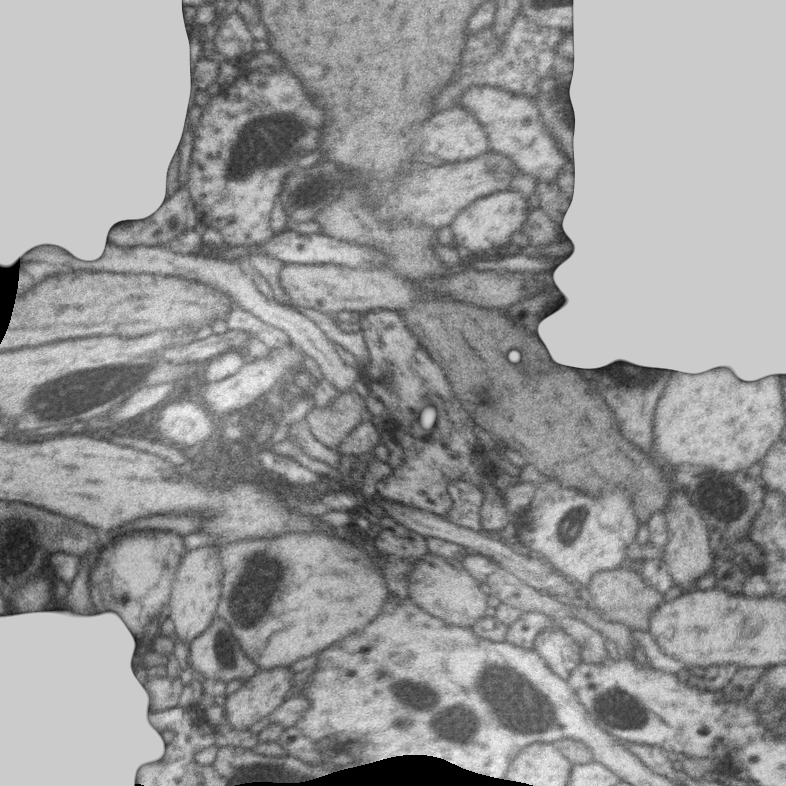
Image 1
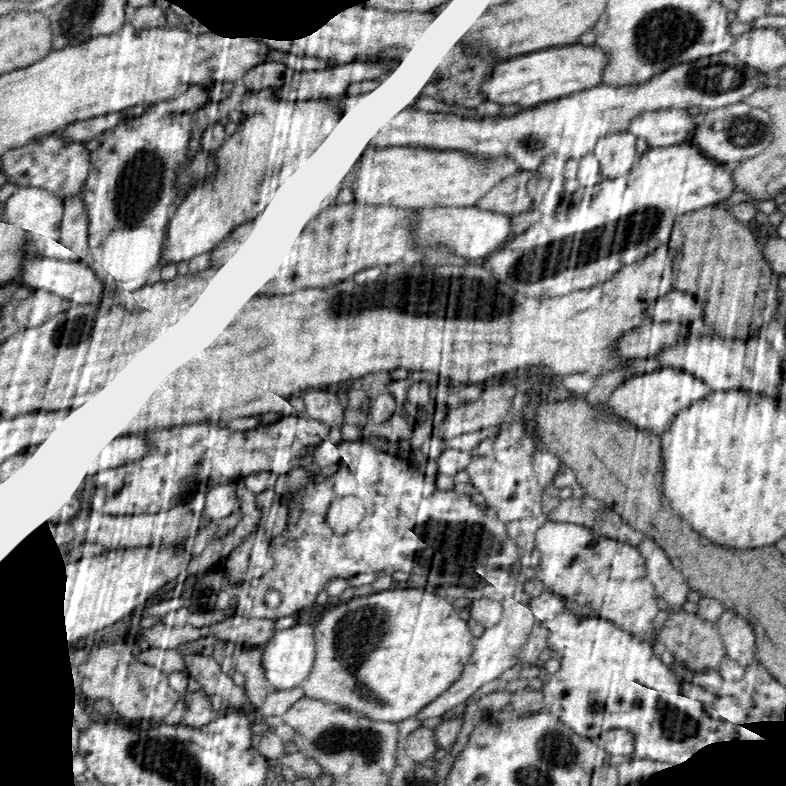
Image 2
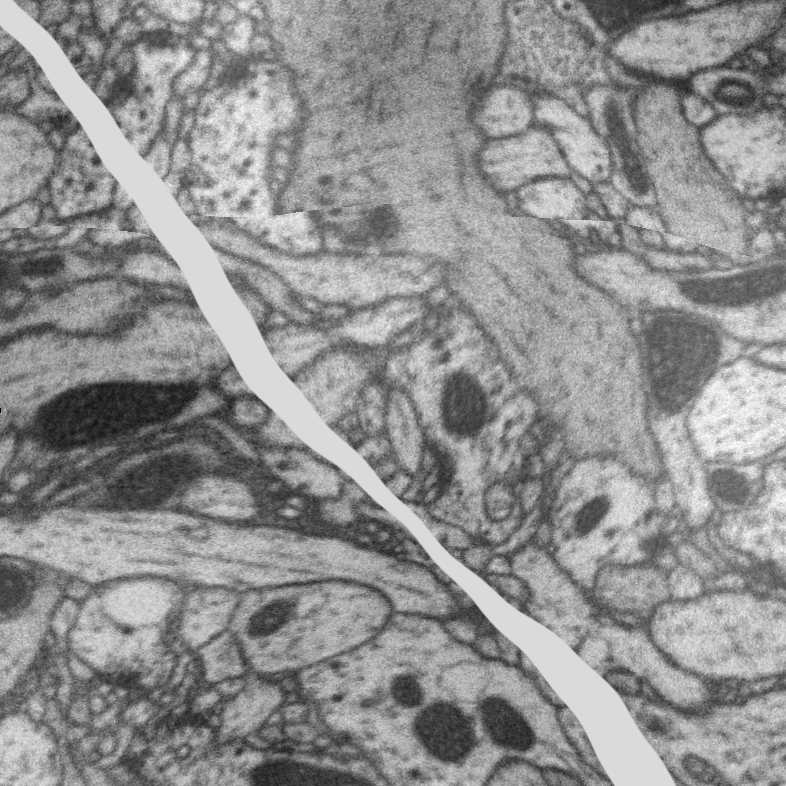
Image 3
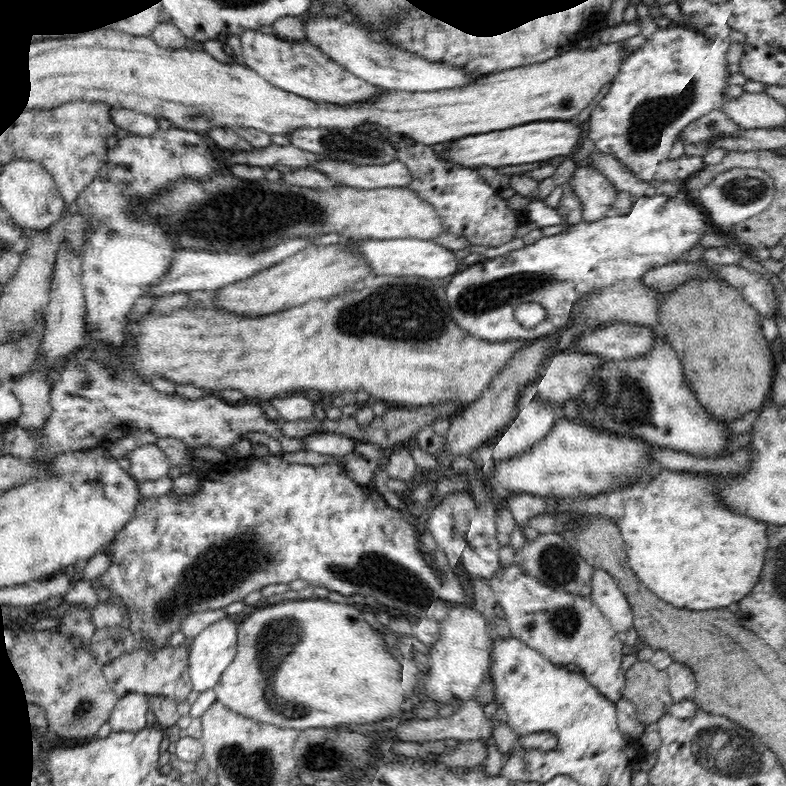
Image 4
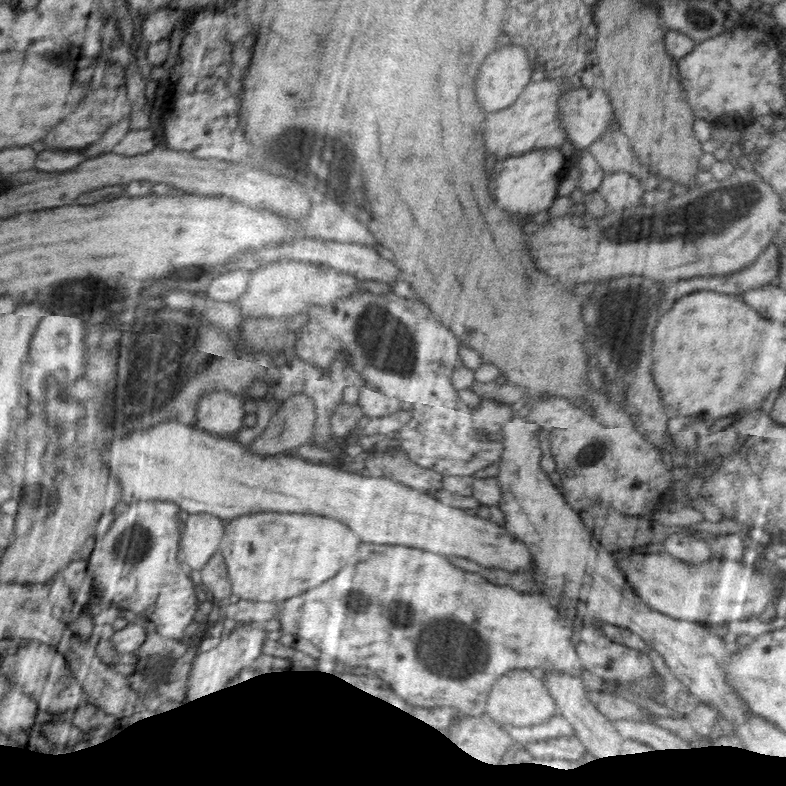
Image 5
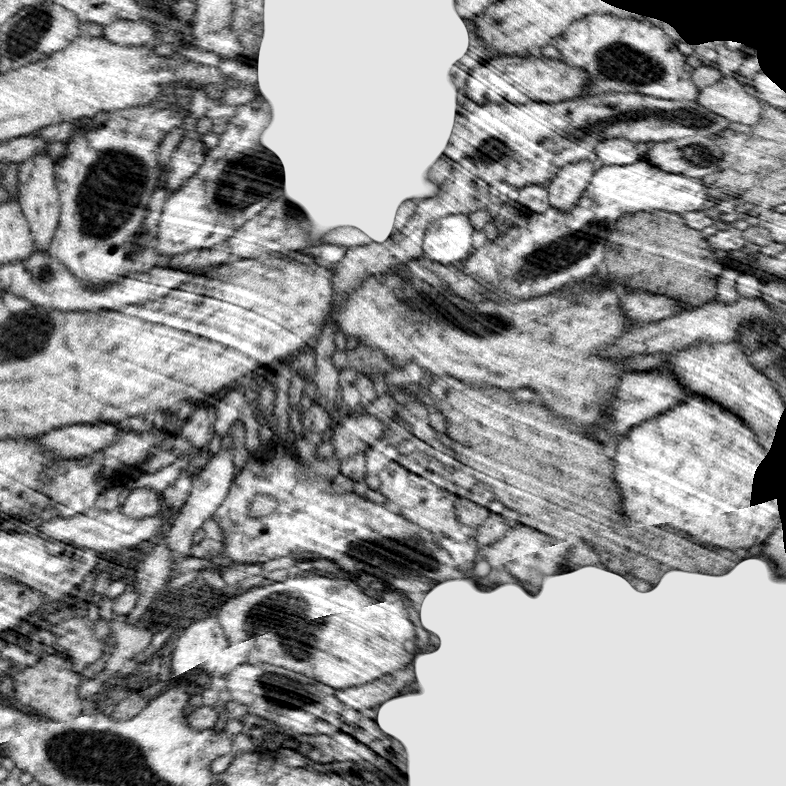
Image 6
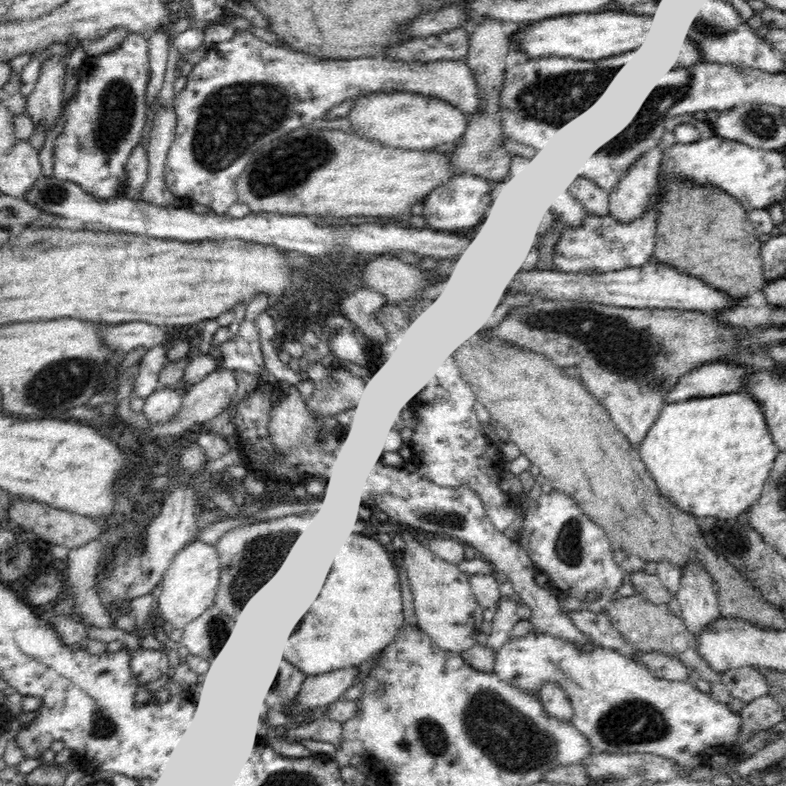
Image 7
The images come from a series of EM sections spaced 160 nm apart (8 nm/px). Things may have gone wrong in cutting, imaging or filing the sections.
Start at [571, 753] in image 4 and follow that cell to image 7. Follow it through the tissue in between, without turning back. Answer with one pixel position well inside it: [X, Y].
[625, 710]

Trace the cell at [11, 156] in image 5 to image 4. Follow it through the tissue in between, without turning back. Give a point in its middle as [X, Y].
[30, 196]

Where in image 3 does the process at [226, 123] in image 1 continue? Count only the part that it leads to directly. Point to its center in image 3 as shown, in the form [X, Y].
[229, 180]

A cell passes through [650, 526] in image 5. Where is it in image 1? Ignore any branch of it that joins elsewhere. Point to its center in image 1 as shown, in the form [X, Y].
[622, 596]

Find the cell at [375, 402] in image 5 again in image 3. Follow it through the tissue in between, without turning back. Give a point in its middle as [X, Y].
[407, 445]

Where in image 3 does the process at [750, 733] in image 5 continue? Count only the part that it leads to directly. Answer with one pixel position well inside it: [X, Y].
[584, 641]

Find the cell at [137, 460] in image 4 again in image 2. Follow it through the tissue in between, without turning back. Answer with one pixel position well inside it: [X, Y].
[222, 500]

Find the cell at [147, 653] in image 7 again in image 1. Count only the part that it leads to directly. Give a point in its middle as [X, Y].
[155, 694]

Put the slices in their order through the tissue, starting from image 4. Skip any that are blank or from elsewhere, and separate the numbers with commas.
4, 2, 6, 7, 1, 3, 5

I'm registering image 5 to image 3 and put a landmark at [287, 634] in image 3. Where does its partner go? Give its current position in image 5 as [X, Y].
[272, 564]

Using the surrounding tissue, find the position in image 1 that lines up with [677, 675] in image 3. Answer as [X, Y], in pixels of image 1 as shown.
[651, 665]

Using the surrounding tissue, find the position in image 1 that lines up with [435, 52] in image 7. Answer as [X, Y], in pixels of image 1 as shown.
[449, 71]

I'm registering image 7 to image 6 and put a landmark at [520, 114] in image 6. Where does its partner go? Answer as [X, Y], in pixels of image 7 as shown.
[551, 70]

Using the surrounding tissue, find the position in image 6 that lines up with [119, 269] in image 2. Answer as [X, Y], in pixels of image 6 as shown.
[93, 284]

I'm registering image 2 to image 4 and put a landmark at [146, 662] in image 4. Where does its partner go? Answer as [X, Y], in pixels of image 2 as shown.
[218, 665]

